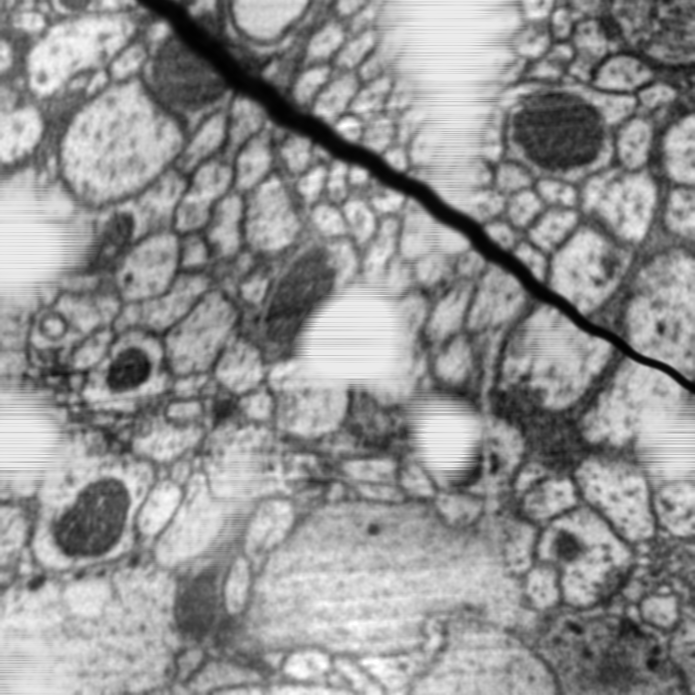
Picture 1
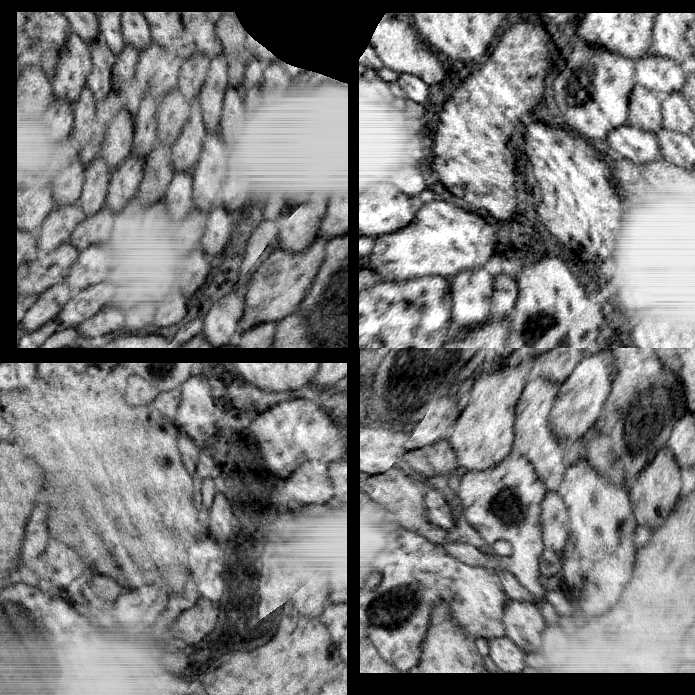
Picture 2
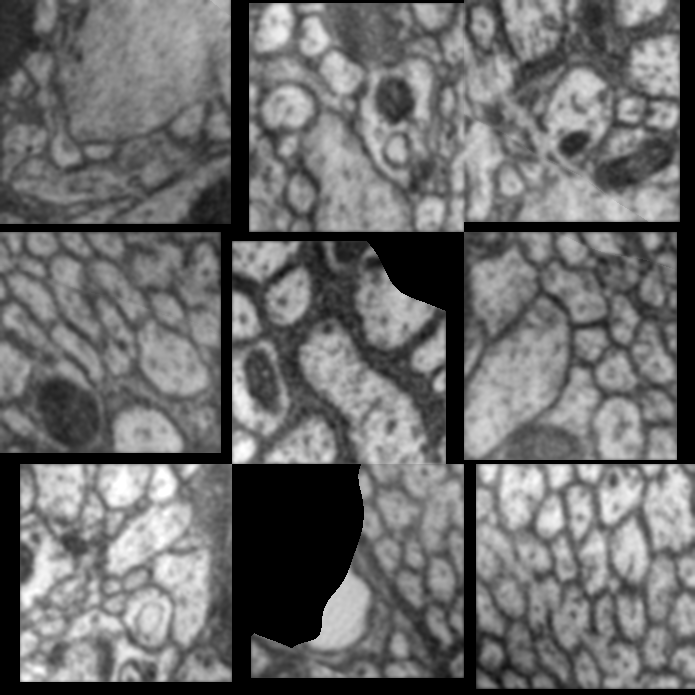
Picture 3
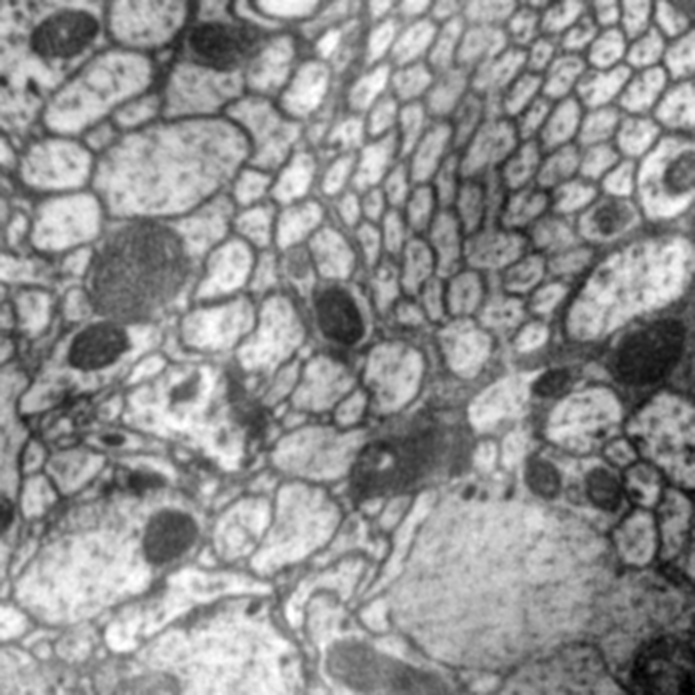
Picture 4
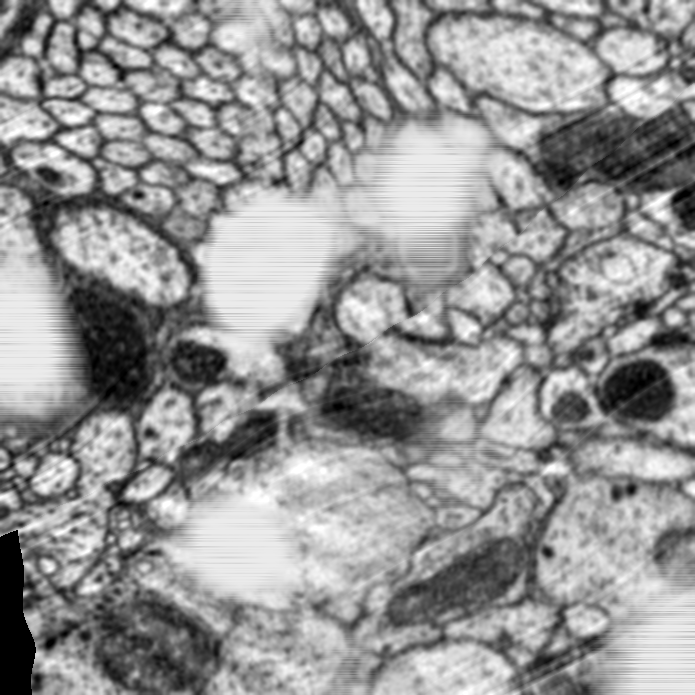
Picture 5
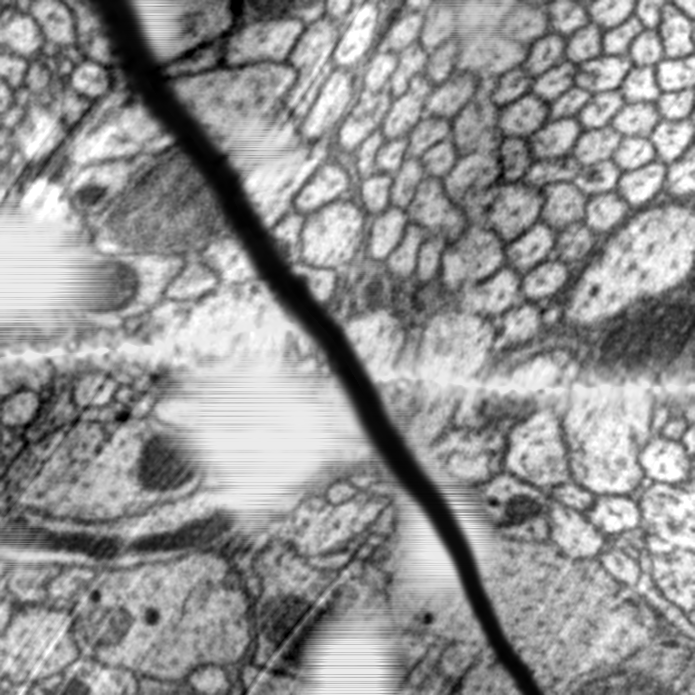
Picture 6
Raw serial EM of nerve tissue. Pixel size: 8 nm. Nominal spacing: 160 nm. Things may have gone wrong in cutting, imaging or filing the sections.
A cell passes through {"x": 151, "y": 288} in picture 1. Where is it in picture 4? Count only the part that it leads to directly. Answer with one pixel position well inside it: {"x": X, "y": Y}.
{"x": 227, "y": 266}

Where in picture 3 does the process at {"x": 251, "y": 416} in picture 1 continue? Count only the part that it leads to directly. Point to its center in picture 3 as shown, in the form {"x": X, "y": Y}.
{"x": 163, "y": 488}

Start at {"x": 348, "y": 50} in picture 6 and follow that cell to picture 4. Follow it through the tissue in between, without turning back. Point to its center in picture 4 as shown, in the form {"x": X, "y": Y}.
{"x": 300, "y": 97}

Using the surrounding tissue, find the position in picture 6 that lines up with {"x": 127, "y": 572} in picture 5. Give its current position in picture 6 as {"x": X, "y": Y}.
{"x": 636, "y": 623}

